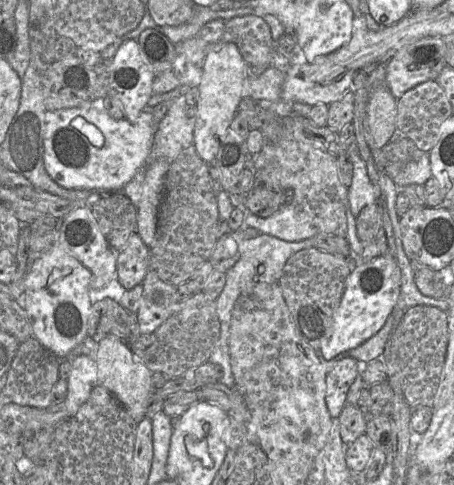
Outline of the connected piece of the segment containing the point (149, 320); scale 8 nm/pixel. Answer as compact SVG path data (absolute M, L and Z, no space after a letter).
M148 271L143 282L143 294L136 313L141 335L154 332L177 310L177 287Z

